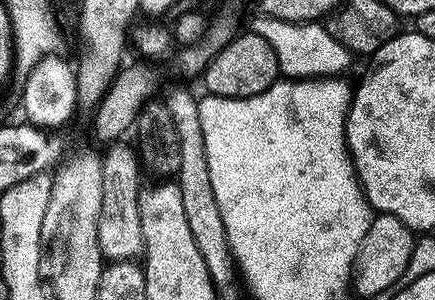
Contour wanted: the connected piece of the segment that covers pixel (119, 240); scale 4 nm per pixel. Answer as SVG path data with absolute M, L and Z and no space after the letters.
M115 143L105 153L102 161L104 170L104 206L100 210L100 250L107 261L124 264L134 262L146 251L144 226L140 222L140 198L144 191L142 176L144 169L140 156L133 147Z

